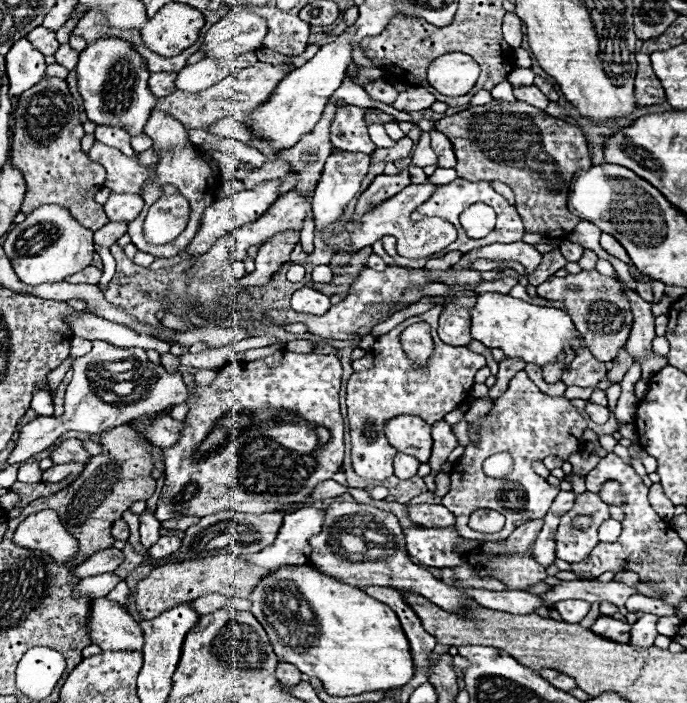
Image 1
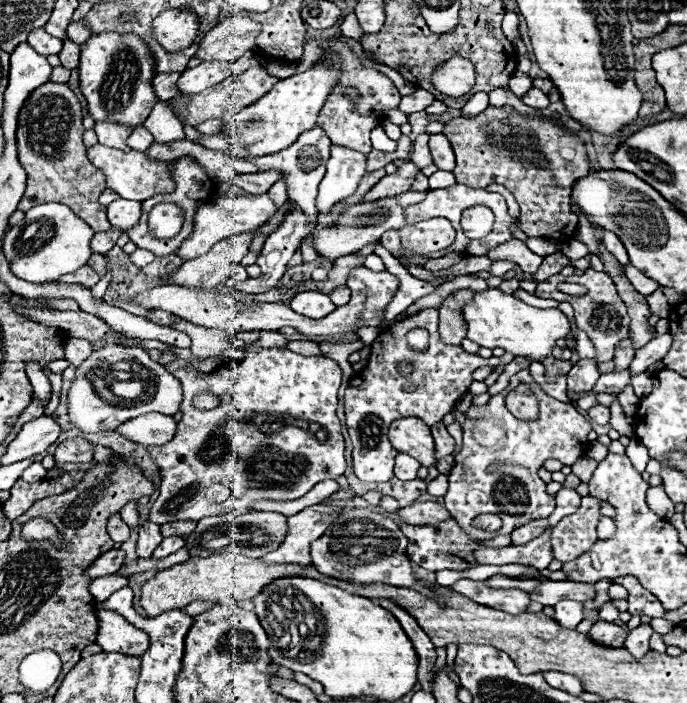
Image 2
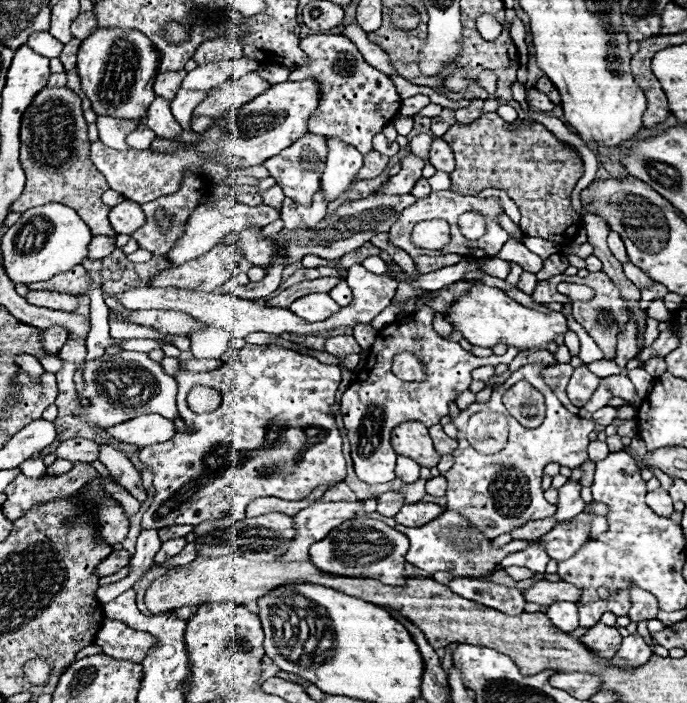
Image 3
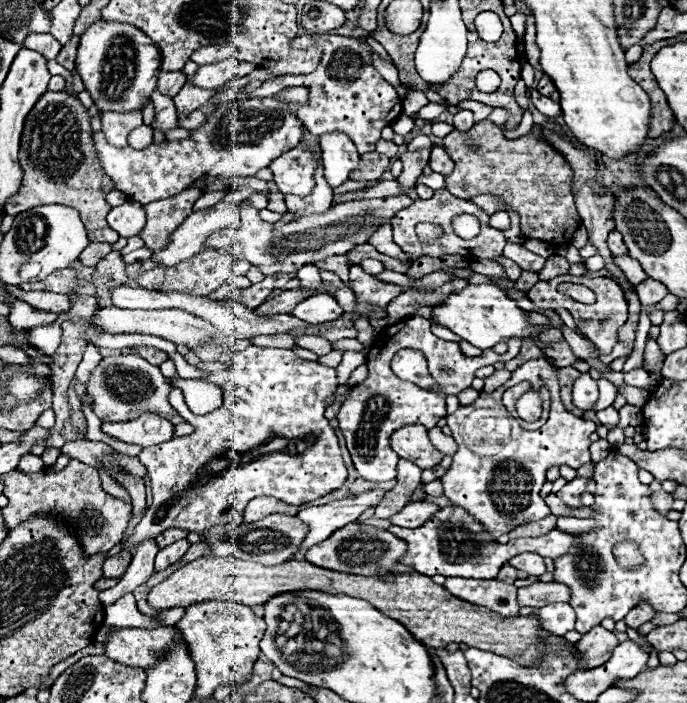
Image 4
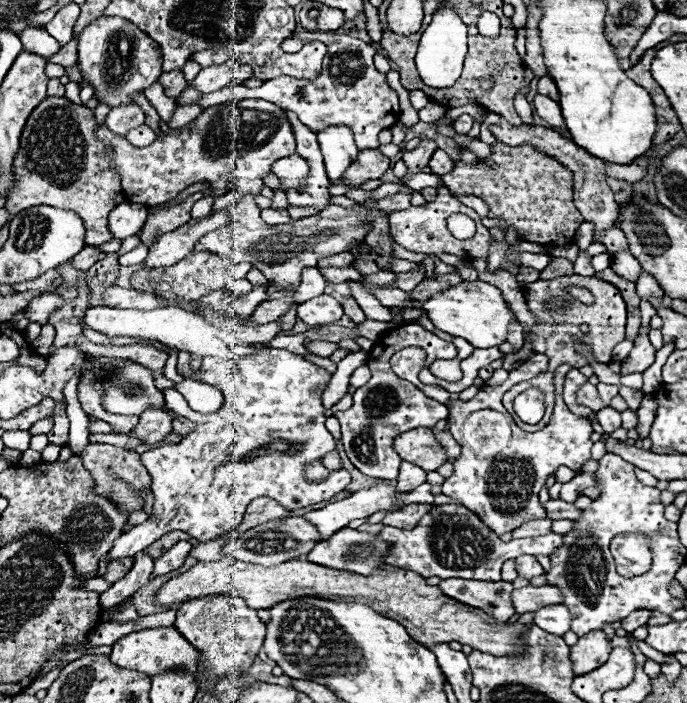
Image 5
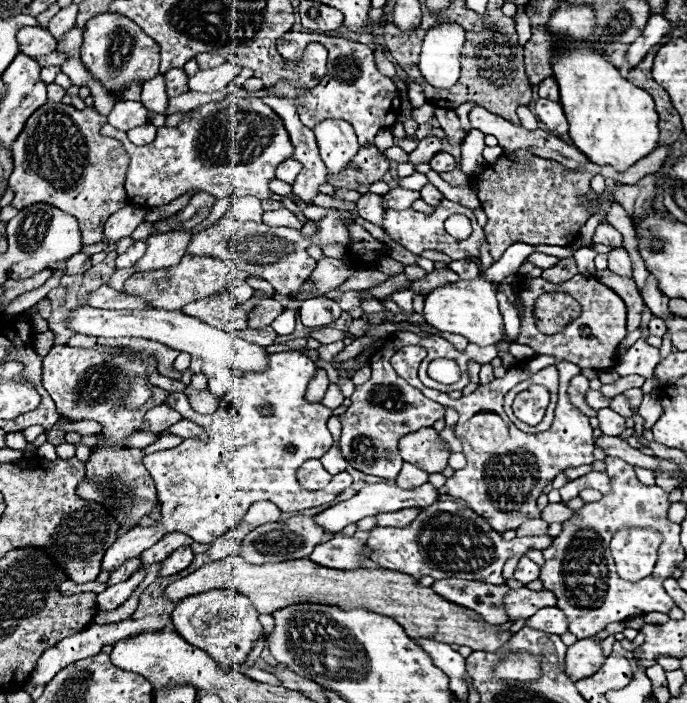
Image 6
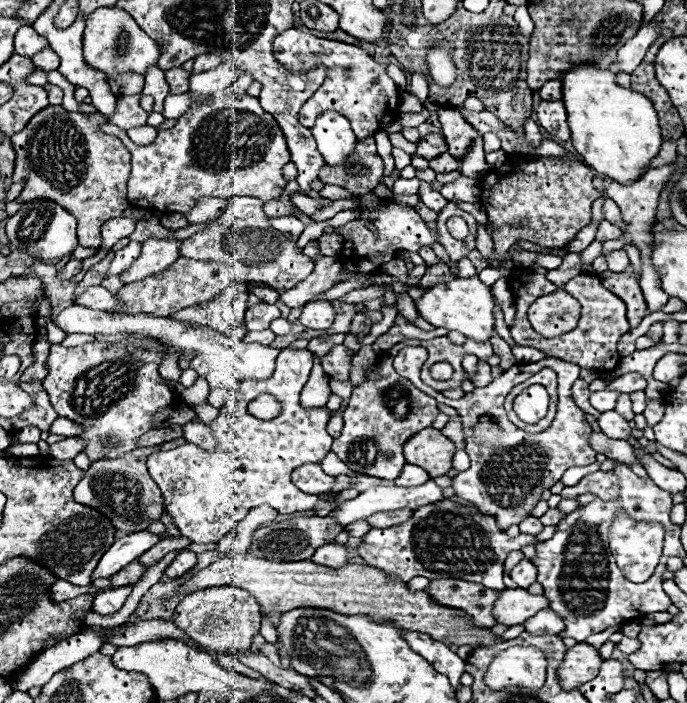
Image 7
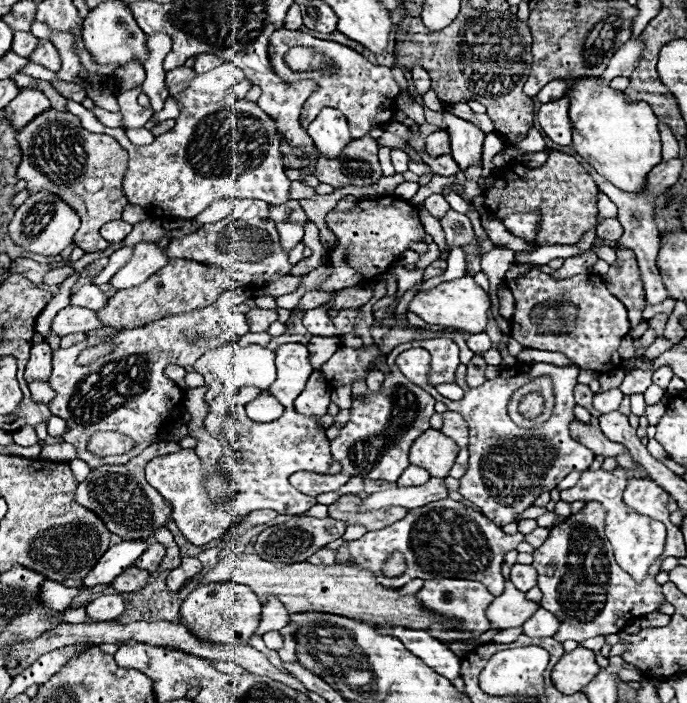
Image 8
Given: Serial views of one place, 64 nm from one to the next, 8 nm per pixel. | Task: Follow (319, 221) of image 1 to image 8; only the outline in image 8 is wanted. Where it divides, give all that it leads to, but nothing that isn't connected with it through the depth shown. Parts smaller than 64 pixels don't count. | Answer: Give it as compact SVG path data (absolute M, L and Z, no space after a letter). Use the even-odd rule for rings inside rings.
M322 108L322 112L306 130L314 140L316 148L332 158L340 156L342 148L352 140L344 114L334 108Z

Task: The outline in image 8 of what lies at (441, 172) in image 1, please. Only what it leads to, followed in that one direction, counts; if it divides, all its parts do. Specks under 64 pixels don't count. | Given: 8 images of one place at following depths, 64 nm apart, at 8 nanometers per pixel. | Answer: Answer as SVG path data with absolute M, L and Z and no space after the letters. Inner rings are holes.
M404 182L394 190L394 196L402 198L402 200L410 200L418 188L420 188L420 184L416 184L416 182Z

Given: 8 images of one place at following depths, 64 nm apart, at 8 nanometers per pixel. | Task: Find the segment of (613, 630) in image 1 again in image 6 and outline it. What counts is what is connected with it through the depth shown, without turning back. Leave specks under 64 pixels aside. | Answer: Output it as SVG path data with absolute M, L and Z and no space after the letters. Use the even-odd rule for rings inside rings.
M594 638L578 640L576 644L568 646L566 652L566 676L570 676L572 682L584 680L586 676L592 676L602 664L604 664L604 654L600 648L600 642Z

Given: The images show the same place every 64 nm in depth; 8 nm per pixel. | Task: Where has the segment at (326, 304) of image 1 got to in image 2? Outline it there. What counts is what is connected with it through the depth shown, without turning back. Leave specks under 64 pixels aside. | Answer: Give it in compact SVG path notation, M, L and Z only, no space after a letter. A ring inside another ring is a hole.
M300 292L296 294L292 300L290 300L290 308L296 312L296 314L302 314L306 318L312 318L312 320L318 320L318 318L324 318L328 316L328 312L334 312L334 302L328 298L328 294L322 294L322 292Z

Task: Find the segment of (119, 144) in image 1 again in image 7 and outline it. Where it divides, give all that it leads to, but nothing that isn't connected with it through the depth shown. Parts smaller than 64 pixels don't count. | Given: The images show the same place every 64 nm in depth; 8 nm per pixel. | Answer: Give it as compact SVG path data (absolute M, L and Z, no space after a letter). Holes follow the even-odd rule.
M140 94L120 96L120 98L118 98L116 112L112 114L112 124L120 126L120 128L124 128L124 130L144 126L144 124L146 124L146 118L148 118L148 112L140 108L138 100L140 100Z

